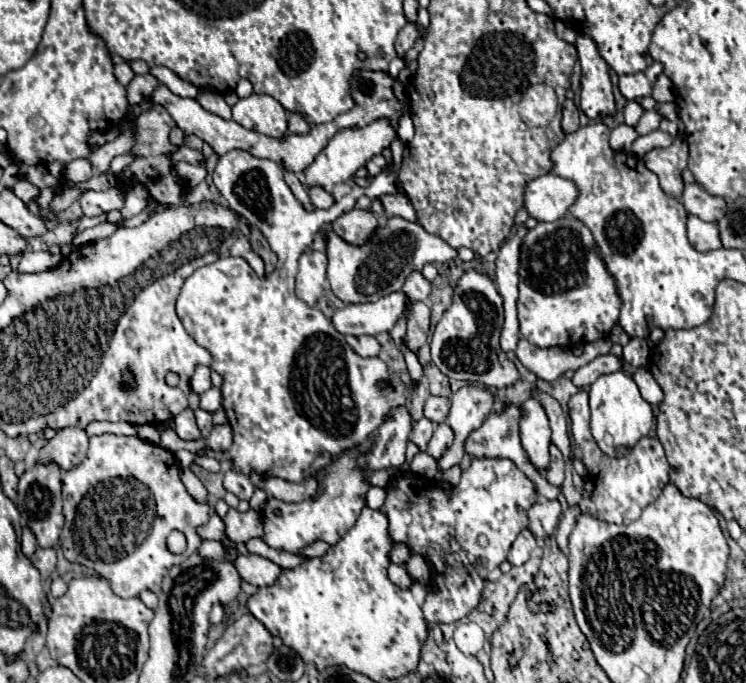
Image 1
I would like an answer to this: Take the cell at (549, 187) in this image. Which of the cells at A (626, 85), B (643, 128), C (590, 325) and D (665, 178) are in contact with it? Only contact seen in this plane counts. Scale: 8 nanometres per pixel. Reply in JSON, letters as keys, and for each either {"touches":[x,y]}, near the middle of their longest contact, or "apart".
{"A":"apart","B":"apart","C":{"touches":[554,220]},"D":"apart"}

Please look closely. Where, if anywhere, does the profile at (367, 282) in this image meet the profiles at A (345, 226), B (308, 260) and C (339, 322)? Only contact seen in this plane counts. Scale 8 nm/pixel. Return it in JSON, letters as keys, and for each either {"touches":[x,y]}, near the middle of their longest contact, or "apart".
{"A":{"touches":[352,243]},"B":{"touches":[326,268]},"C":{"touches":[372,301]}}

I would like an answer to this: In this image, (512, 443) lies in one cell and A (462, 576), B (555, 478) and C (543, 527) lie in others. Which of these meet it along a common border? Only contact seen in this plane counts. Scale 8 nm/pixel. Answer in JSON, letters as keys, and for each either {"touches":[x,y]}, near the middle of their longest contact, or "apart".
{"A":{"touches":[517,468]},"B":{"touches":[551,483]},"C":{"touches":[547,499]}}

